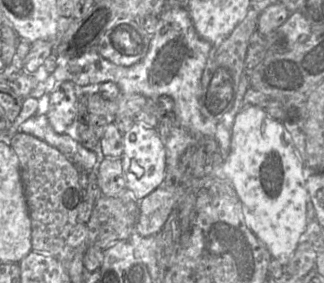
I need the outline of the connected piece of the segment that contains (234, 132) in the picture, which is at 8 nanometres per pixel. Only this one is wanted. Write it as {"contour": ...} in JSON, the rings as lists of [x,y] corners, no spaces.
{"contour":[[[244,105],[234,119],[222,174],[234,188],[247,227],[284,267],[308,224],[304,165],[281,122],[254,105]]]}

